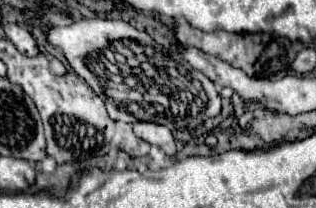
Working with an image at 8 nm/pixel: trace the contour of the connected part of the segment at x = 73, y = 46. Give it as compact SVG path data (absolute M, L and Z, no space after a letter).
M79 19L65 27L49 23L45 27L47 43L63 51L71 69L103 99L113 121L151 121L185 131L221 113L221 95L209 77L195 71L177 51L165 49L125 21Z

